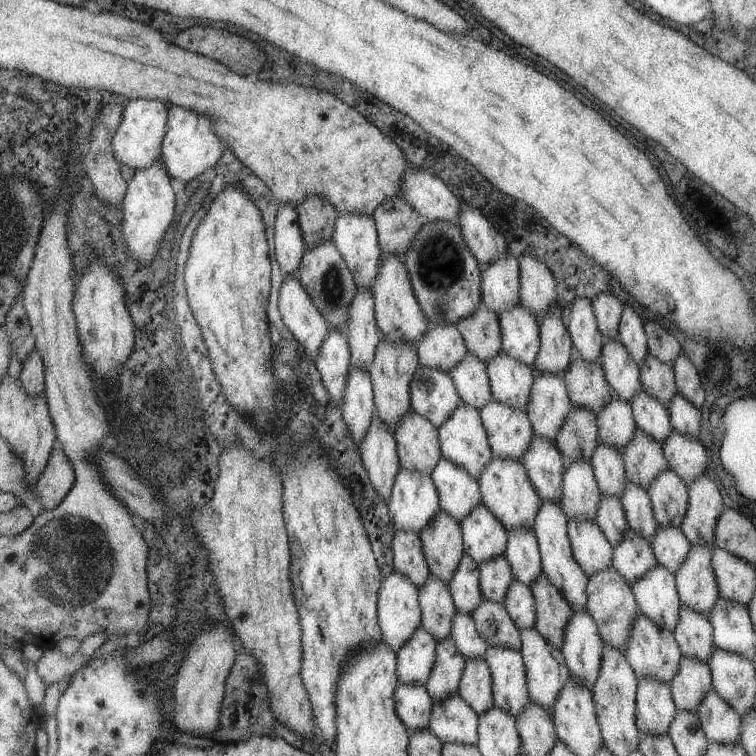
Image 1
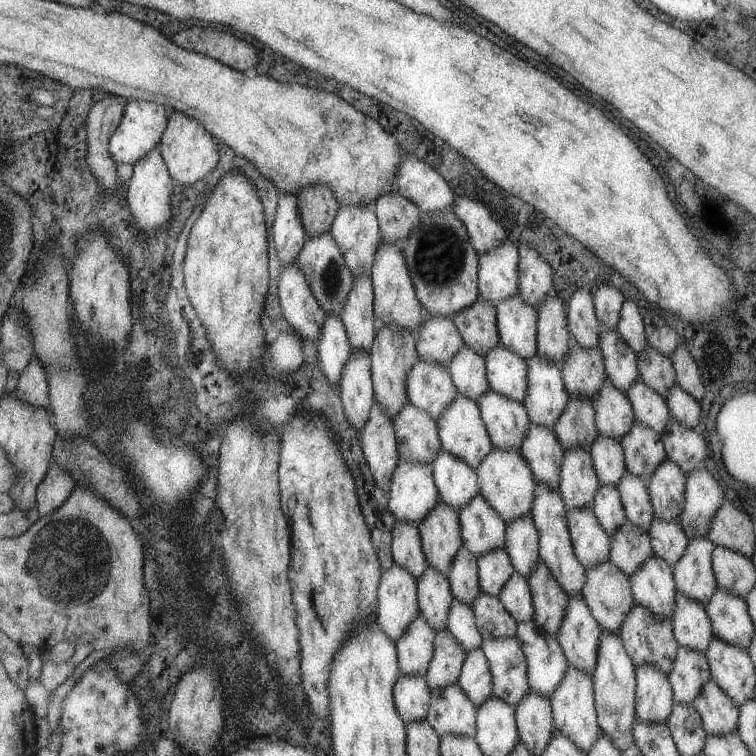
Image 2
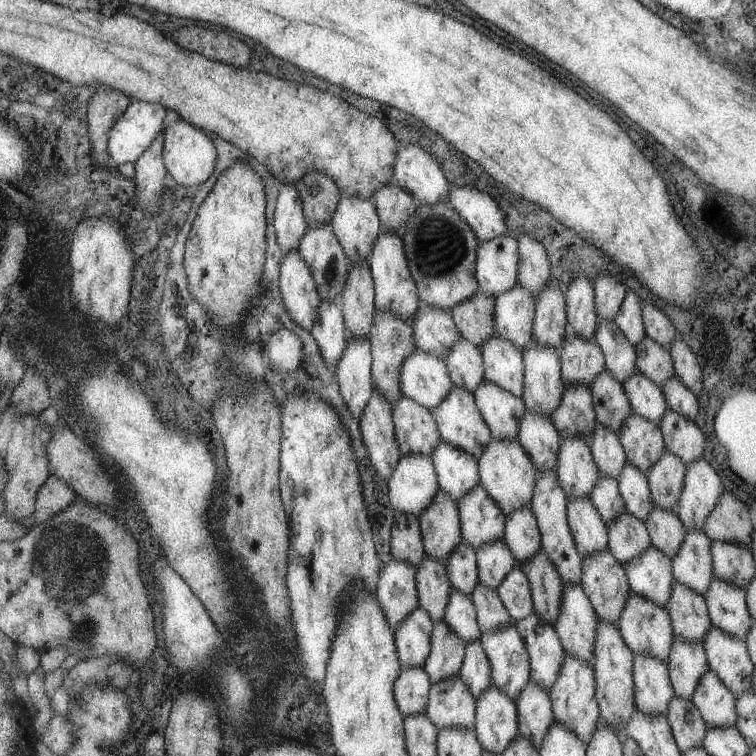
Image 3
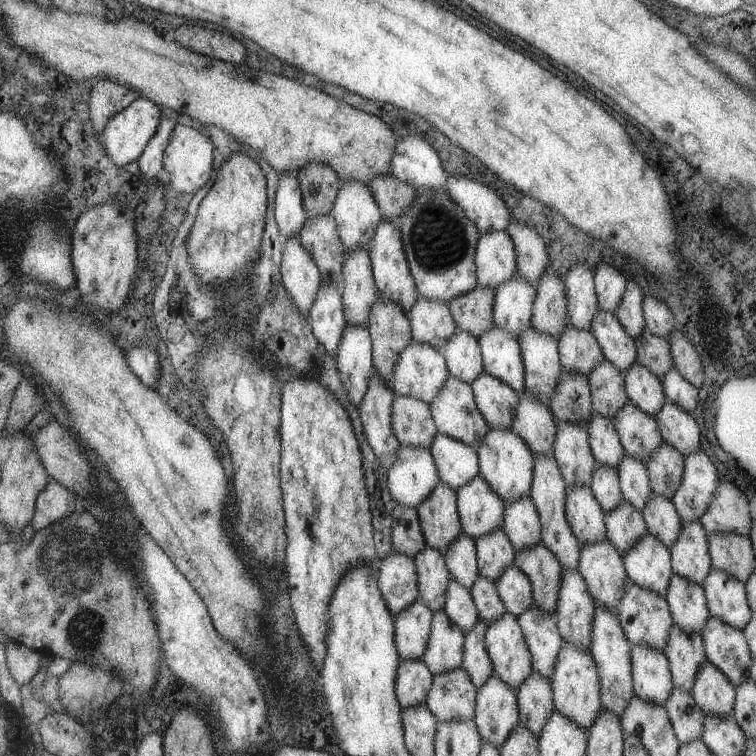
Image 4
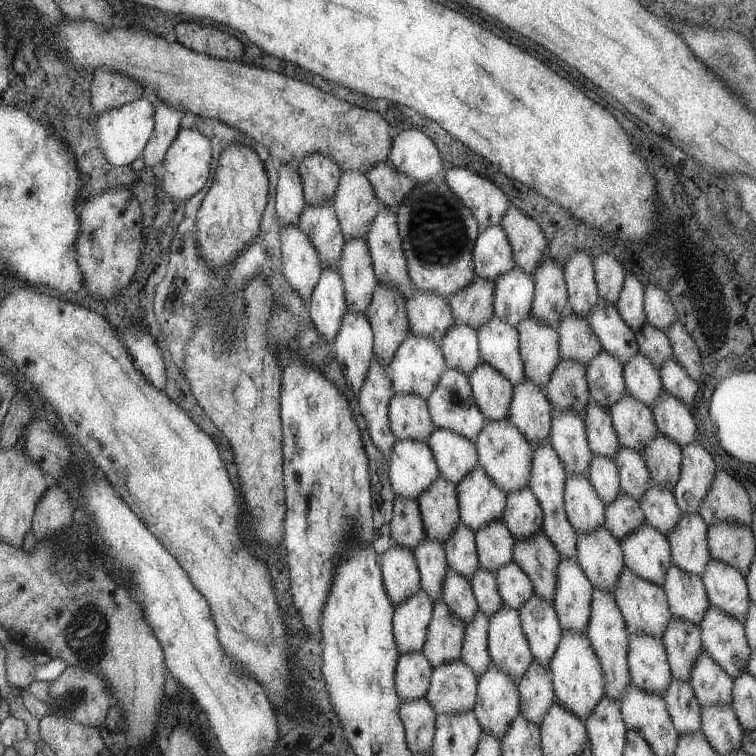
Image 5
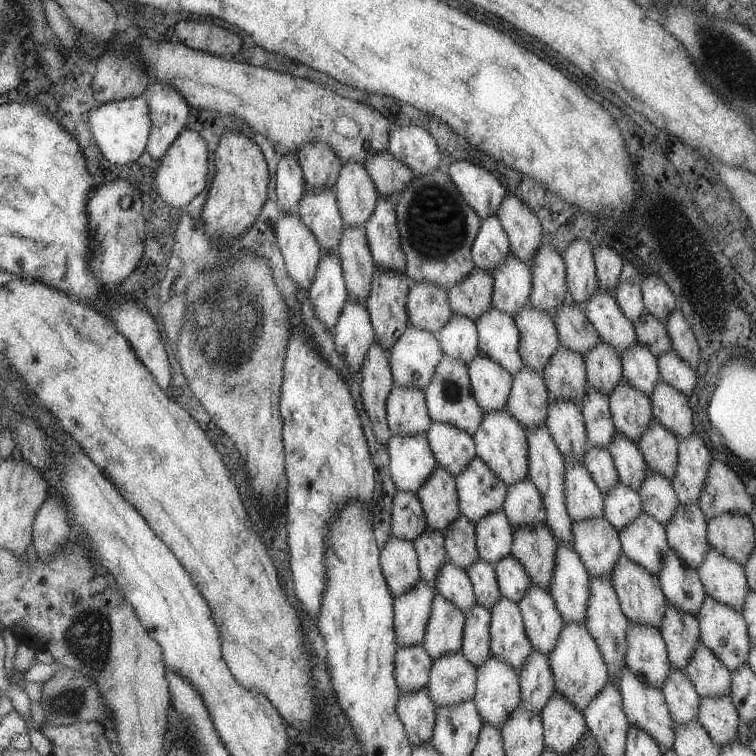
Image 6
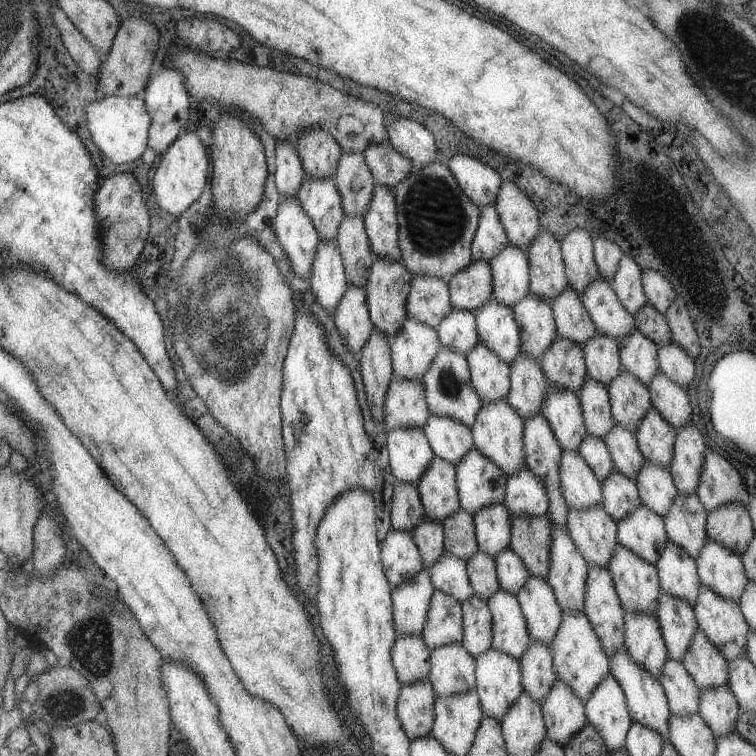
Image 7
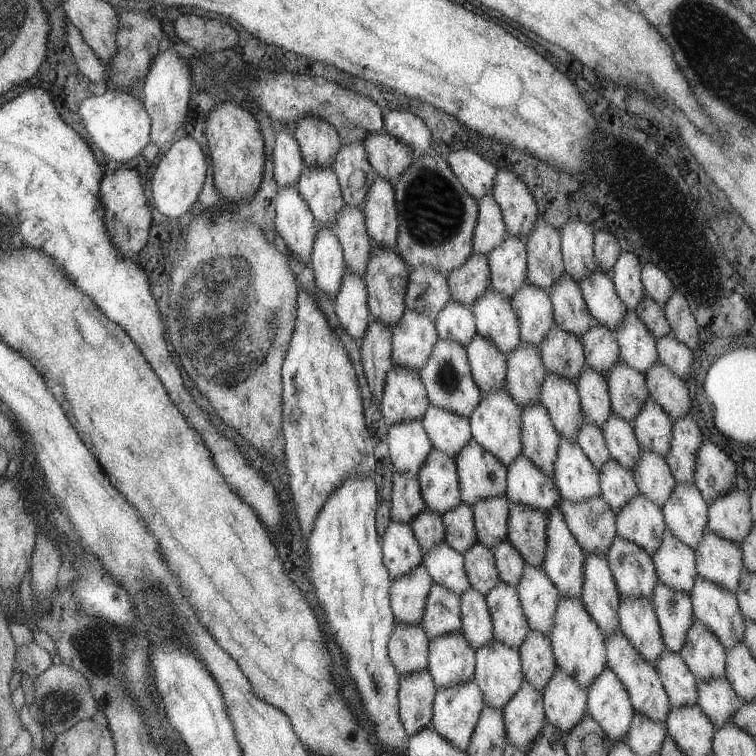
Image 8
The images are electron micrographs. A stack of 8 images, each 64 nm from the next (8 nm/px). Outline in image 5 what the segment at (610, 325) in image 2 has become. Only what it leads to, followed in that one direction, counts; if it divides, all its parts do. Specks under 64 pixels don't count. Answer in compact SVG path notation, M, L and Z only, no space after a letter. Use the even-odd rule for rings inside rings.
M607 254L595 257L592 265L599 300L614 306L624 285L623 268Z

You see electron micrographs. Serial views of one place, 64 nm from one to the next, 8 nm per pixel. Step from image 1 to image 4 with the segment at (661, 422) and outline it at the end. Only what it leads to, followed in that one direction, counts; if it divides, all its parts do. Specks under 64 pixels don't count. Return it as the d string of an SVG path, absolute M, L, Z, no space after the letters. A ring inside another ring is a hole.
M634 364L623 374L624 391L631 404L649 416L654 417L667 402L661 380L645 367Z

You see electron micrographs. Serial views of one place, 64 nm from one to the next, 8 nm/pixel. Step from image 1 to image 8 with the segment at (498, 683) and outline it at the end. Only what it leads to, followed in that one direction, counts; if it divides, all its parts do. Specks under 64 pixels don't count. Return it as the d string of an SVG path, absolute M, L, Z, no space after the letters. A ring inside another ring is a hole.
M498 580L484 597L492 620L493 638L518 652L528 637L530 628L516 589Z

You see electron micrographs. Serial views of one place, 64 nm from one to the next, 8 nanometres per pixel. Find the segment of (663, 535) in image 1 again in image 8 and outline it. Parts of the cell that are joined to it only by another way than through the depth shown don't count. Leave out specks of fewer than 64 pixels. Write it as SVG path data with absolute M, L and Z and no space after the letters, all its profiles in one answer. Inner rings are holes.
M641 450L632 477L638 492L651 500L658 509L670 498L676 485L665 459Z

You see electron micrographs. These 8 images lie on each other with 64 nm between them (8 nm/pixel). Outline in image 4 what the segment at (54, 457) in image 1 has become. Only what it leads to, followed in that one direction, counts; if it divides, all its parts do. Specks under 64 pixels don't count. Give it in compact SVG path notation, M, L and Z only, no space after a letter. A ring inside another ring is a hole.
M49 478L45 488L36 496L31 526L36 531L72 513L75 508L73 500L75 496L72 492L60 482Z

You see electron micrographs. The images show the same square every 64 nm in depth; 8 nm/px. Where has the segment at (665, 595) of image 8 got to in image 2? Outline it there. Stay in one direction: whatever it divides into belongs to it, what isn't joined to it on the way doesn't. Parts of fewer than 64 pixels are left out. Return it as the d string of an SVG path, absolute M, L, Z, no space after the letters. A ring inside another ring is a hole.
M678 646L673 658L673 668L666 676L672 689L673 702L693 705L703 682L710 678L705 654Z

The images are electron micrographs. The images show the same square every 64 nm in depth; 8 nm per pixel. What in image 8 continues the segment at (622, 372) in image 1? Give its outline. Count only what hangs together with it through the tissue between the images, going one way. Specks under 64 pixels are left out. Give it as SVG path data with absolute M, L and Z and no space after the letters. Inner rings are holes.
M595 270L588 277L582 278L578 285L594 322L607 327L611 332L619 328L626 308L619 300L609 275Z

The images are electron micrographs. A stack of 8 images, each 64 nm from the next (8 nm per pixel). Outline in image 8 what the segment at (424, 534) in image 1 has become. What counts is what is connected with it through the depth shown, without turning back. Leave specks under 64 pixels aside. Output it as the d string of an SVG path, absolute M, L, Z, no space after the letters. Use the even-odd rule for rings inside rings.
M431 449L416 474L425 509L442 515L460 503L455 461L445 453Z

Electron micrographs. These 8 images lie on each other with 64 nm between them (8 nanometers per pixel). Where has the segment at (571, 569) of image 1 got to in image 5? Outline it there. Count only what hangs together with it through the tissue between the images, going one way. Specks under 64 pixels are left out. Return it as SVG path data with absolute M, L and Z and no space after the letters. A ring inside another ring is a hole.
M542 441L538 445L531 445L532 459L528 489L539 503L542 512L541 532L546 536L547 542L553 545L560 558L576 560L576 532L569 524L564 511L564 482L566 474L550 442Z

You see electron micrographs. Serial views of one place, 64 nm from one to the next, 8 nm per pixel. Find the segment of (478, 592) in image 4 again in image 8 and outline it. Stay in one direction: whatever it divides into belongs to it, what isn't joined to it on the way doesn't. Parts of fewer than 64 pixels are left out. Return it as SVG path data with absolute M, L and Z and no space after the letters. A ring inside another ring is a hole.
M477 542L462 555L470 588L485 596L498 581L492 550Z

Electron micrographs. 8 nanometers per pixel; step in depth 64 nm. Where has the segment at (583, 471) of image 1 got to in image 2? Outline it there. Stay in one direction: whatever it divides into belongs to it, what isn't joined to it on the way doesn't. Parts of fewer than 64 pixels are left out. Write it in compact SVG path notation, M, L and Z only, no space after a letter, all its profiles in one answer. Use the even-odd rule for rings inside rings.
M562 448L563 458L559 464L557 486L567 510L592 508L595 490L599 488L597 474L593 469L590 452L581 448Z

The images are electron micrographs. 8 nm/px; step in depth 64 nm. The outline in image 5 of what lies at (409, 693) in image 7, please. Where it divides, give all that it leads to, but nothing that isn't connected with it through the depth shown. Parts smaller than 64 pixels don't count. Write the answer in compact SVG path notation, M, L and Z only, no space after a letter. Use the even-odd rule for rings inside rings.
M424 697L402 702L399 705L398 713L404 728L405 742L411 754L430 753L436 714L429 703Z

